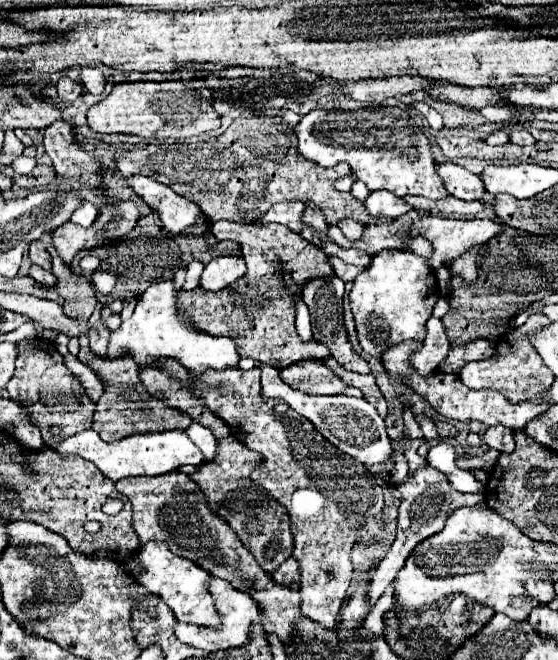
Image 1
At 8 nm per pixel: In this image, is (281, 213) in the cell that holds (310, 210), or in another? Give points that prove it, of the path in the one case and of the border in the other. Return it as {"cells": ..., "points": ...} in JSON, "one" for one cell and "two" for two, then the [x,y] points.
{"cells":"two","points":[[306,203],[303,220],[307,224],[314,226],[320,232],[322,239],[325,240]]}

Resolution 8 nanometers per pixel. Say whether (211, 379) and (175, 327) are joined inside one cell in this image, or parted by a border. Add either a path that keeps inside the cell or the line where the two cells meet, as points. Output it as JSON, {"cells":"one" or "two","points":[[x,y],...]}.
{"cells":"two","points":[[152,363],[158,359],[171,357],[179,360],[189,372],[196,375],[204,372],[204,369],[207,368],[222,370],[228,367],[237,367]]}

